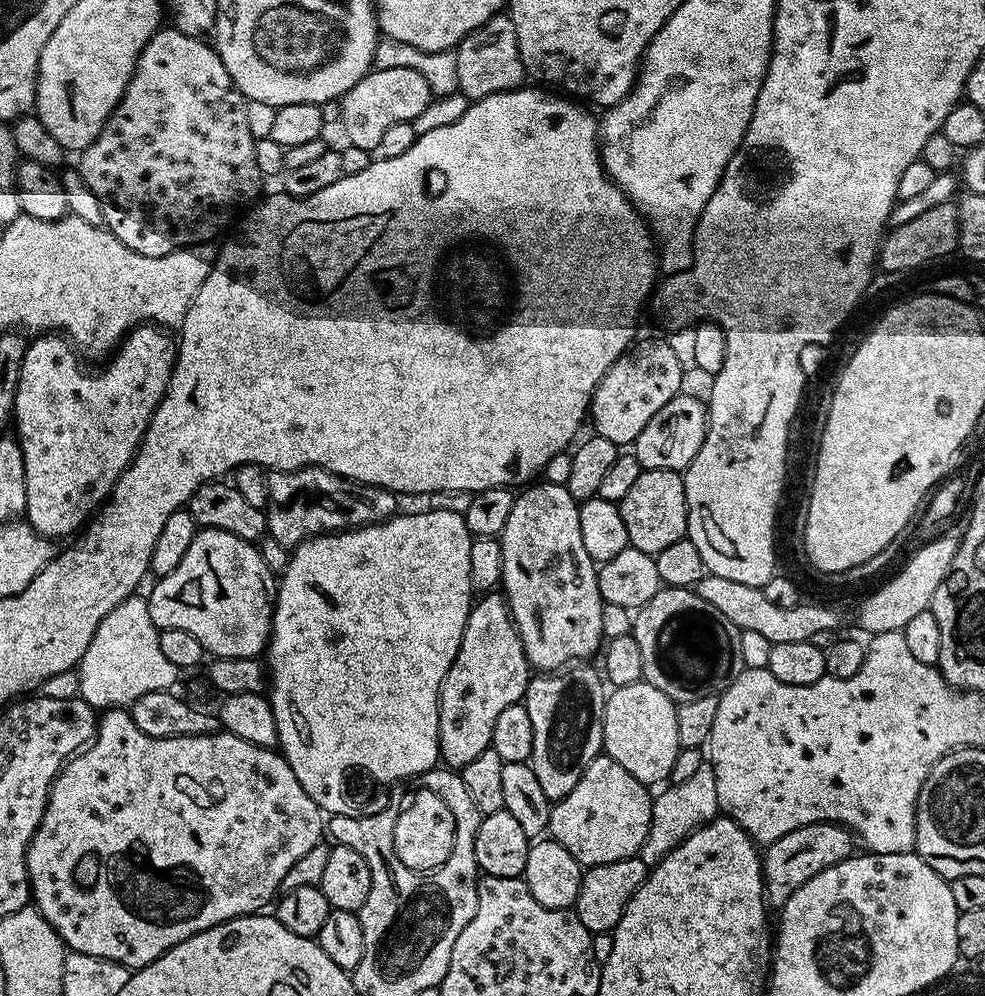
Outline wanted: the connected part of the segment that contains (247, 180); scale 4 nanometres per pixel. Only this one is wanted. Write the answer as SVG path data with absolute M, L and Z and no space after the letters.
M164 26L159 32L155 32L150 38L150 42L146 42L136 63L134 74L130 78L118 106L102 126L98 138L94 138L94 142L90 142L90 146L86 146L78 156L82 182L86 182L86 186L90 186L90 190L98 198L99 205L102 206L103 227L112 232L114 238L118 238L118 242L130 246L130 250L150 258L177 252L179 248L191 248L194 244L207 244L215 241L217 239L215 236L231 222L232 216L239 217L261 195L262 177L258 170L258 158L254 158L257 137L252 136L252 124L248 121L247 106L249 107L249 105L246 103L245 96L237 90L222 58L216 53L215 47L211 43L203 44L204 42L201 37L182 34L174 26Z

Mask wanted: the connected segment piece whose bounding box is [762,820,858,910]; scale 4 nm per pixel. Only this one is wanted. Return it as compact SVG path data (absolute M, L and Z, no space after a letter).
M827 820L810 826L798 826L798 830L790 830L790 834L782 834L782 838L767 845L762 852L764 894L767 903L776 910L783 908L790 894L798 890L798 886L810 882L814 874L822 874L822 870L850 858L857 848L858 841L853 833L844 825Z

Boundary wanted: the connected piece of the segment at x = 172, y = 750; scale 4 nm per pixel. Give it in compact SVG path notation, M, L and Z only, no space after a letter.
M110 708L99 717L98 731L92 743L73 756L60 769L52 783L42 822L36 828L28 847L30 900L42 918L60 936L65 949L124 964L129 970L146 968L162 954L166 954L166 950L178 946L178 942L186 942L186 938L202 930L210 930L210 926L218 926L227 920L250 916L267 909L264 907L268 903L269 907L281 891L280 883L282 878L286 878L290 866L294 866L302 854L314 850L314 846L321 843L325 832L325 813L320 811L314 798L302 790L302 782L294 778L294 770L290 770L279 751L254 746L254 742L246 742L246 738L238 738L223 730L207 732L201 736L150 738L150 734L142 734L142 730L134 726L131 711Z

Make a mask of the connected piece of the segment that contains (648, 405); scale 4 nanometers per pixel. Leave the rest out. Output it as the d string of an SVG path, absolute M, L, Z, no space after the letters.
M642 340L633 343L627 352L623 352L617 358L614 366L610 366L610 370L606 370L602 382L598 382L592 395L590 424L592 420L593 426L596 427L593 428L595 435L606 438L618 446L635 445L638 434L642 434L646 422L650 422L650 418L654 418L654 414L658 414L658 410L662 410L662 406L666 406L666 402L670 402L670 398L679 396L682 392L680 383L684 380L684 368L680 365L679 354L664 340Z

